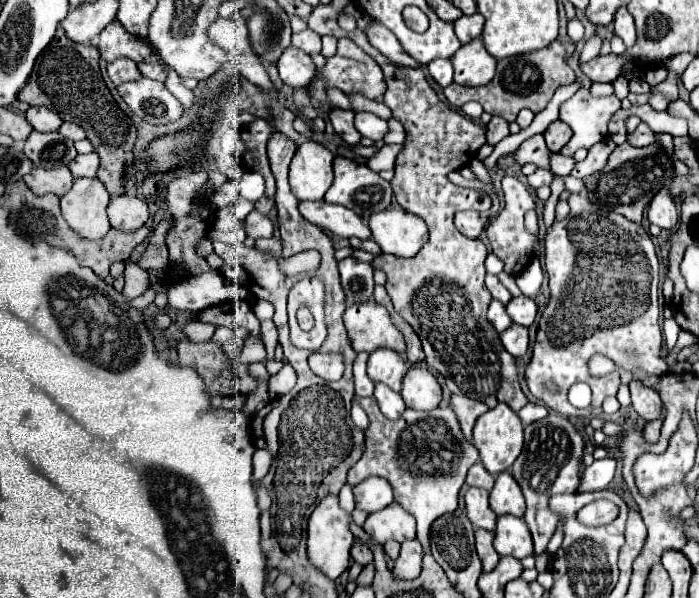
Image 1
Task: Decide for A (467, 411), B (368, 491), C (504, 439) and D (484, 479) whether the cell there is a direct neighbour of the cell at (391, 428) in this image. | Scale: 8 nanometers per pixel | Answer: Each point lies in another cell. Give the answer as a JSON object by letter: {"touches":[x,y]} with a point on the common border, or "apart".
{"A":{"touches":[459,423]},"B":{"touches":[383,478]},"C":{"touches":[475,448]},"D":{"touches":[469,469]}}

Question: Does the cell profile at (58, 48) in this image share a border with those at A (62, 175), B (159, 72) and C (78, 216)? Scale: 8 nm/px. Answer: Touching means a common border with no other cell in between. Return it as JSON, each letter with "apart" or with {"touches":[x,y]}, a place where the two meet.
{"A":"apart","B":"apart","C":{"touches":[104,185]}}

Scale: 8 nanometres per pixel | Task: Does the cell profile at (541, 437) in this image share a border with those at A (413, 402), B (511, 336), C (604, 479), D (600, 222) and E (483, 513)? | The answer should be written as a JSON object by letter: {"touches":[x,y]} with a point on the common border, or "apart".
{"A":"apart","B":"apart","C":{"touches":[580,479]},"D":{"touches":[561,414]},"E":"apart"}

